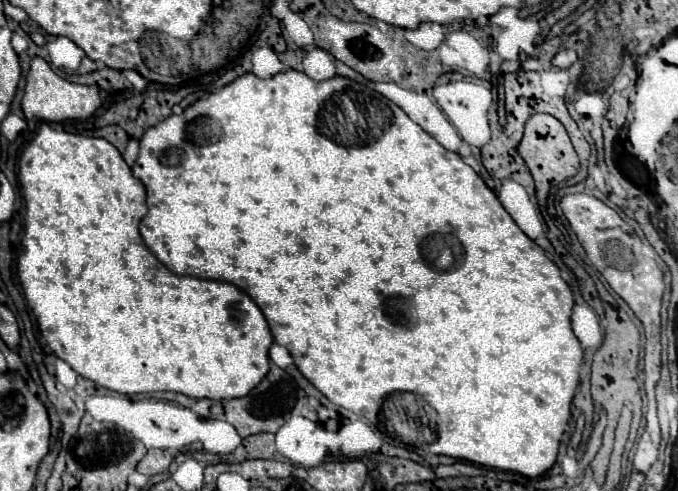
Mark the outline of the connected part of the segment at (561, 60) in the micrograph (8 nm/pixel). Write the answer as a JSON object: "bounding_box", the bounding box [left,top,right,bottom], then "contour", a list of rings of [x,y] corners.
{"bounding_box":[553,48,577,68],"contour":[[[563,48],[563,50],[559,50],[555,56],[553,56],[553,64],[555,66],[559,66],[559,68],[567,68],[567,66],[571,66],[573,62],[577,60],[577,54],[571,50],[571,48]]]}

